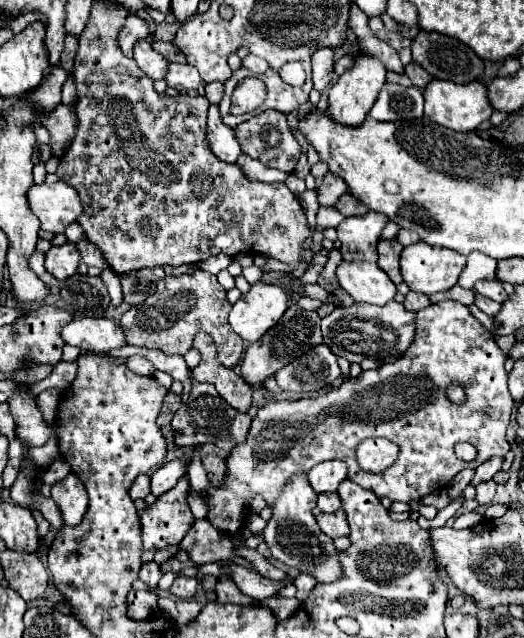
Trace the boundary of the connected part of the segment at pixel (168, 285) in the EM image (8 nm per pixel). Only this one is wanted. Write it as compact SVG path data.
M195 270L193 274L169 276L157 284L157 292L149 296L149 300L129 308L121 316L121 330L125 332L127 344L149 348L149 350L163 350L169 354L185 354L191 348L193 336L197 332L207 332L213 336L219 360L227 368L235 368L243 354L243 340L237 336L227 316L231 312L231 302L225 296L225 288L217 282L217 278L205 270Z

